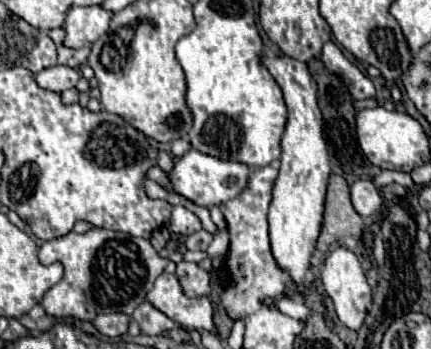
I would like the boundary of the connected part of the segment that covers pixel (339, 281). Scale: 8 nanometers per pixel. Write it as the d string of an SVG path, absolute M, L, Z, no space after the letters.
M344 247L332 251L326 261L324 261L324 269L320 273L320 279L322 279L322 285L328 293L328 297L332 299L334 303L334 309L336 309L336 315L338 319L348 327L348 329L354 329L358 331L366 319L366 313L368 313L368 303L372 301L372 289L366 281L366 275L364 275L364 269L360 265L360 261L356 259L356 255L352 251L346 251Z

